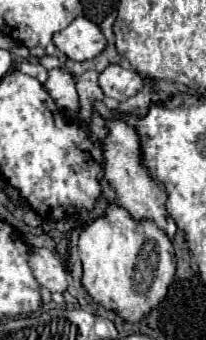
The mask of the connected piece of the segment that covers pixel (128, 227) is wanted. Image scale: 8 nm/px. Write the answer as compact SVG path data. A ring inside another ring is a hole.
M116 204L108 206L106 216L86 226L78 240L78 252L86 292L94 302L128 322L144 320L164 300L176 272L172 240L152 220L134 222L128 210Z

